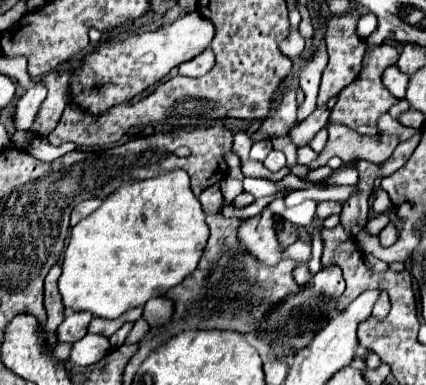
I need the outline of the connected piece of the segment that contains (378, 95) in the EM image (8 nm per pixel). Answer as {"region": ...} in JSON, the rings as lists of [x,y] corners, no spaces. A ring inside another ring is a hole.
{"region":[[[379,45],[371,53],[367,53],[365,61],[363,61],[361,75],[341,91],[337,103],[335,103],[335,107],[331,111],[331,121],[343,123],[343,125],[347,125],[349,129],[353,129],[353,131],[357,131],[361,135],[377,135],[377,119],[379,119],[379,115],[387,113],[389,107],[393,103],[397,103],[397,99],[381,83],[381,75],[389,65],[397,63],[397,59],[399,59],[399,51],[395,47],[391,47],[391,45]]]}

